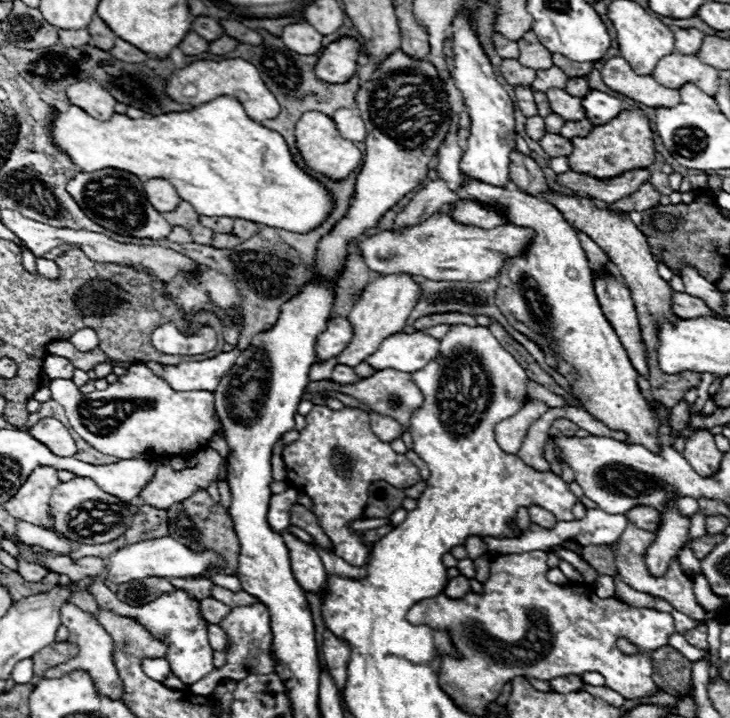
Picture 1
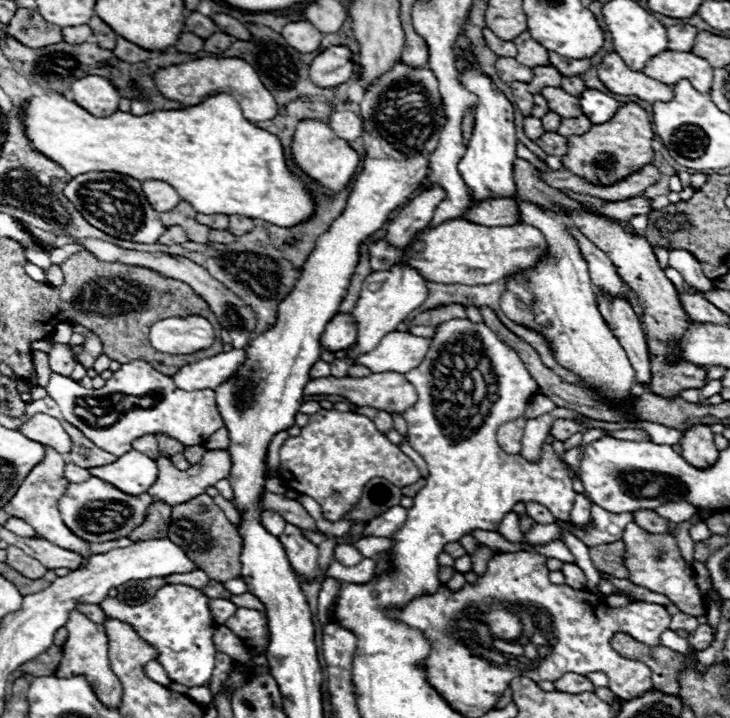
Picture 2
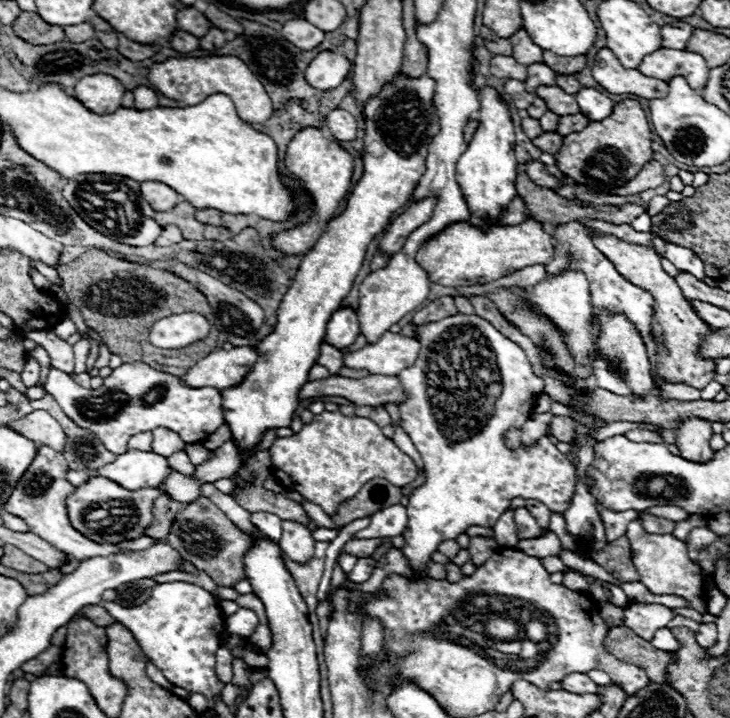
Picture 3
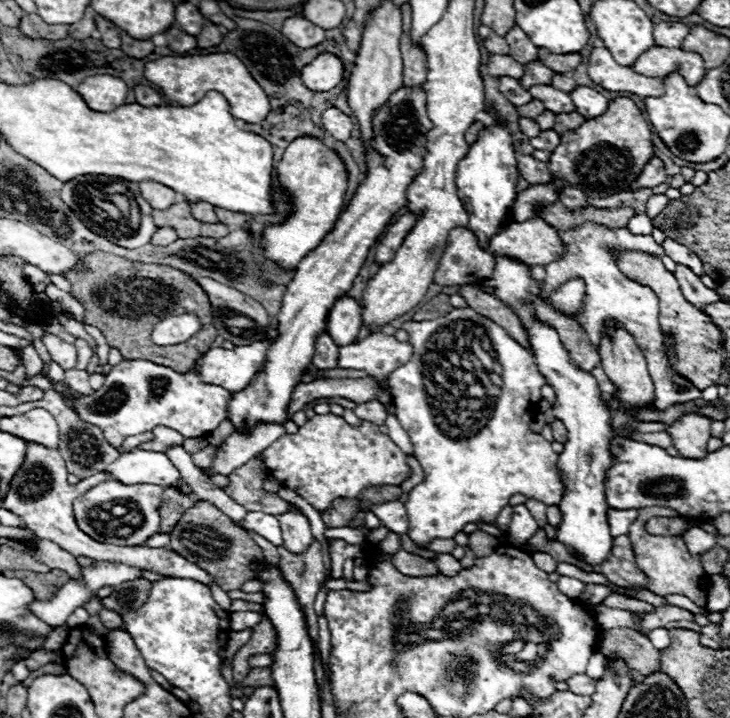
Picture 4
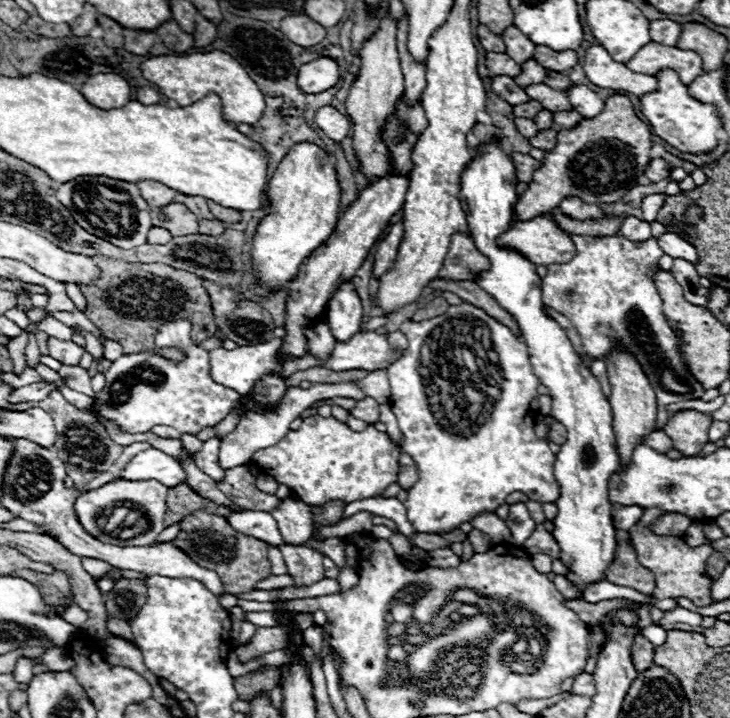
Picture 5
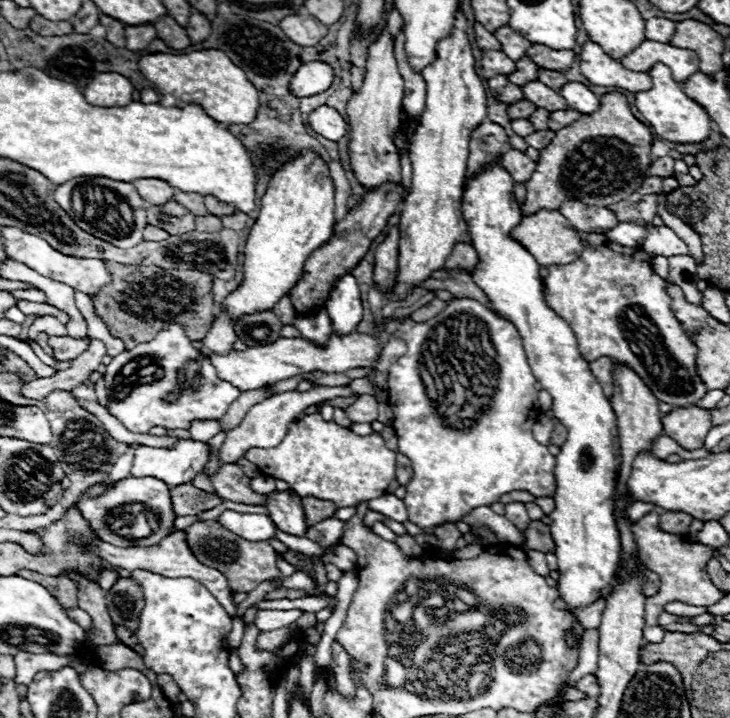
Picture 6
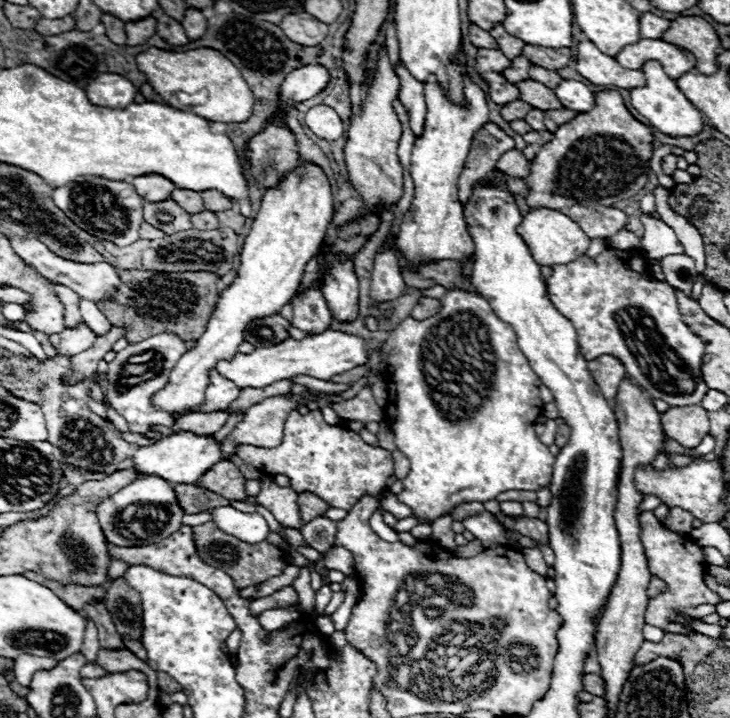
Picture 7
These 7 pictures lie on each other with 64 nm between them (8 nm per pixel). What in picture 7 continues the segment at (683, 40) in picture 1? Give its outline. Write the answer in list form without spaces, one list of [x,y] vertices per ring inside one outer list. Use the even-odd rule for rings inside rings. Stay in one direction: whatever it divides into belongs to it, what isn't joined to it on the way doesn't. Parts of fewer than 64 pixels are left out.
[[[642,12],[640,14],[640,38],[662,38],[666,28],[670,26],[668,20],[654,16],[652,12]]]

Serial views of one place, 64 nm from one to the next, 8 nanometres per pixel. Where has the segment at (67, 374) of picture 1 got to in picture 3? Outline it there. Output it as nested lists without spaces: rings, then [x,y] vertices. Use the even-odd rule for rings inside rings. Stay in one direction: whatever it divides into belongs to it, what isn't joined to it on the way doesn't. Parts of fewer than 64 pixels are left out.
[[[42,330],[42,332],[26,332],[22,334],[28,340],[34,340],[38,344],[42,344],[46,348],[46,352],[50,354],[50,362],[52,368],[58,368],[66,374],[70,374],[74,370],[74,352],[72,346],[66,340],[60,340],[52,330]]]

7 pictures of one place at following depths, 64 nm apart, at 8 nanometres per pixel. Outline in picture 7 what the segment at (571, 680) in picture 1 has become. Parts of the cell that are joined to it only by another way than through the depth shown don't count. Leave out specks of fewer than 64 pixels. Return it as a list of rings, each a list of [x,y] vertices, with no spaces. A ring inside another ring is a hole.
[[[586,674],[584,676],[584,690],[594,696],[604,696],[604,678],[600,674]]]

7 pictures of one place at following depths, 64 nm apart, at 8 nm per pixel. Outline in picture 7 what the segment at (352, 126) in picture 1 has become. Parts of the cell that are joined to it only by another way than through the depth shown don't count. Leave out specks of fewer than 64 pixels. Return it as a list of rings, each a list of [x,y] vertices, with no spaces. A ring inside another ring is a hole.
[[[314,106],[308,110],[304,124],[320,138],[336,140],[344,134],[344,122],[330,106]]]

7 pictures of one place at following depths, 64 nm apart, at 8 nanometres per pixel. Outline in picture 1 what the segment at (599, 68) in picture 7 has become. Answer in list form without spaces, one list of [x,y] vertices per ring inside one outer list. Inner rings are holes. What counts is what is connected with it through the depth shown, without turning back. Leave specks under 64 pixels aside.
[[[622,56],[610,58],[602,66],[600,74],[608,88],[612,88],[614,92],[624,94],[628,98],[634,98],[636,102],[642,102],[646,106],[652,106],[652,108],[676,106],[680,102],[678,90],[658,84],[652,76],[636,74]]]

